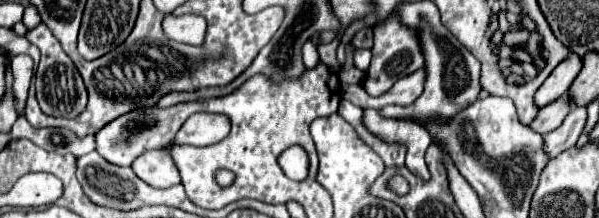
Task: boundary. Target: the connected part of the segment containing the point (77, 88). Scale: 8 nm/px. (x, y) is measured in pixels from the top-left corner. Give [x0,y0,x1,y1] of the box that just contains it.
[27,23,87,119]

